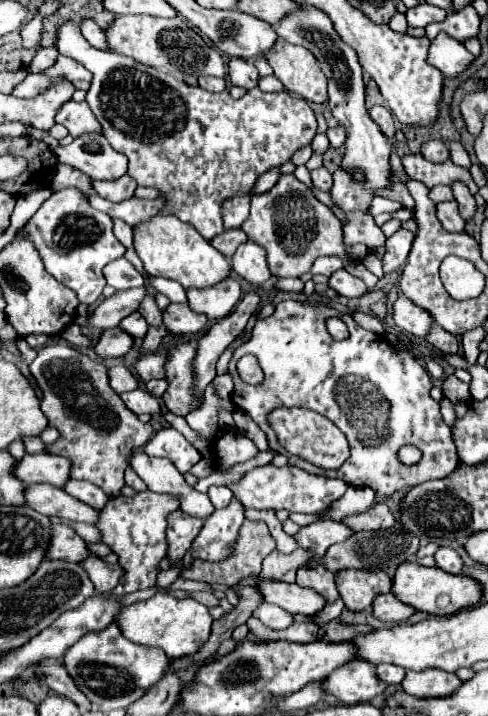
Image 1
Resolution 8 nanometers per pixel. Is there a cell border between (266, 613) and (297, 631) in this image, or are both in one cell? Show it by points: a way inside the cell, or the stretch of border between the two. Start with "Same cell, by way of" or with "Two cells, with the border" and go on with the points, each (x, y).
Two cells, with the border (252, 617), (260, 620), (260, 622), (262, 622), (264, 626), (267, 626), (272, 630), (278, 631), (288, 628), (295, 621)

